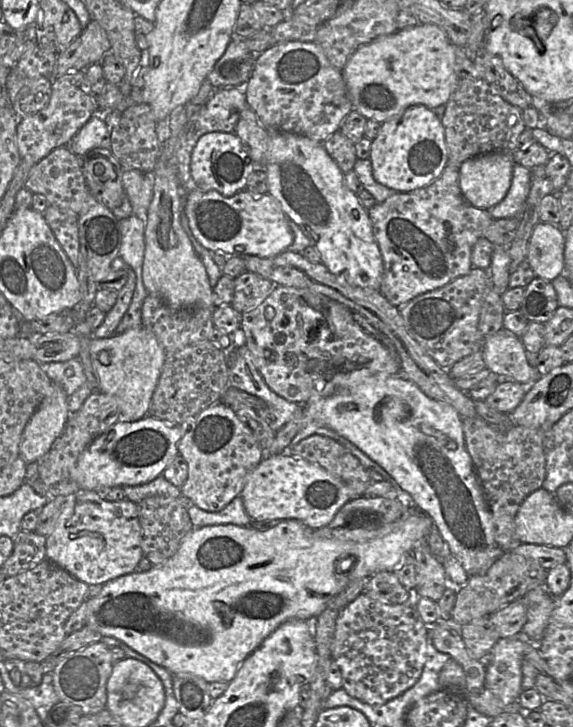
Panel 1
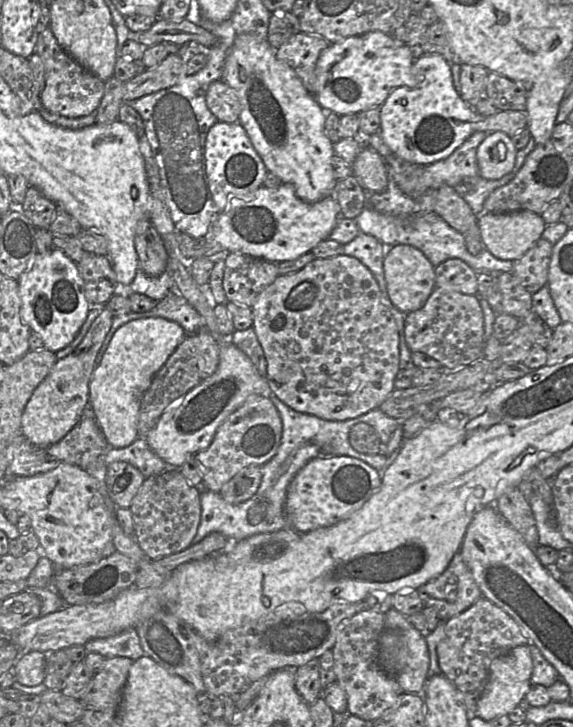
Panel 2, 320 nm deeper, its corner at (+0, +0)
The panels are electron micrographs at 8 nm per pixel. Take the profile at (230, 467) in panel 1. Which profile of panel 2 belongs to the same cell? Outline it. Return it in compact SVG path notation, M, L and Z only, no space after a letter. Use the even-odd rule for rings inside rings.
M263 395L250 396L218 427L211 444L195 454L202 477L201 488L217 493L243 468L263 466L276 454L281 435L282 421L270 399Z

